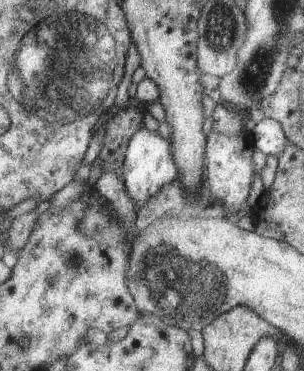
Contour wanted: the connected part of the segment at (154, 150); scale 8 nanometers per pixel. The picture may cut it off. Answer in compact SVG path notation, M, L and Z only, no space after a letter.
M144 125L140 126L133 138L130 138L129 147L125 151L123 184L126 194L136 207L144 206L156 192L162 190L162 186L170 184L179 174L173 154L172 142L164 140L156 131L149 131Z

